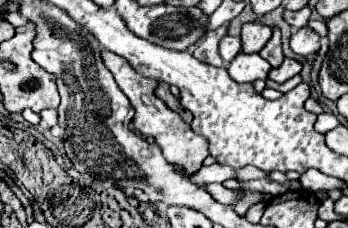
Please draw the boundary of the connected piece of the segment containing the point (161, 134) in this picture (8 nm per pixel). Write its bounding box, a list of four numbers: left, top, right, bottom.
[102,50,208,174]

